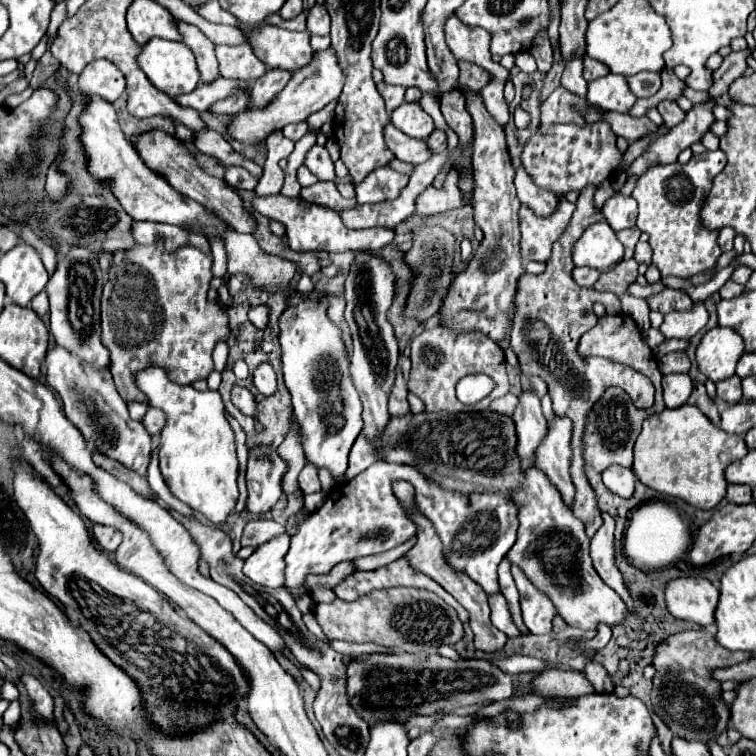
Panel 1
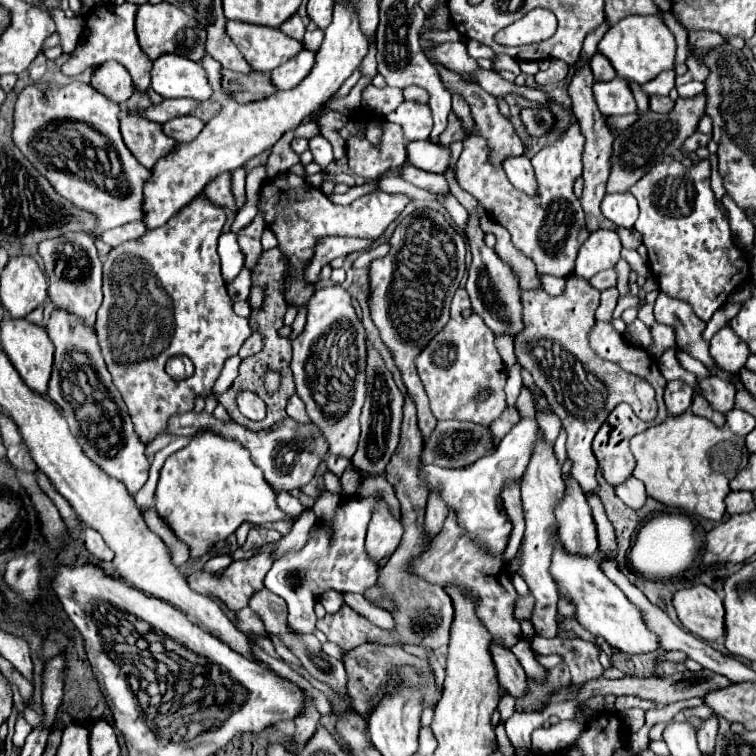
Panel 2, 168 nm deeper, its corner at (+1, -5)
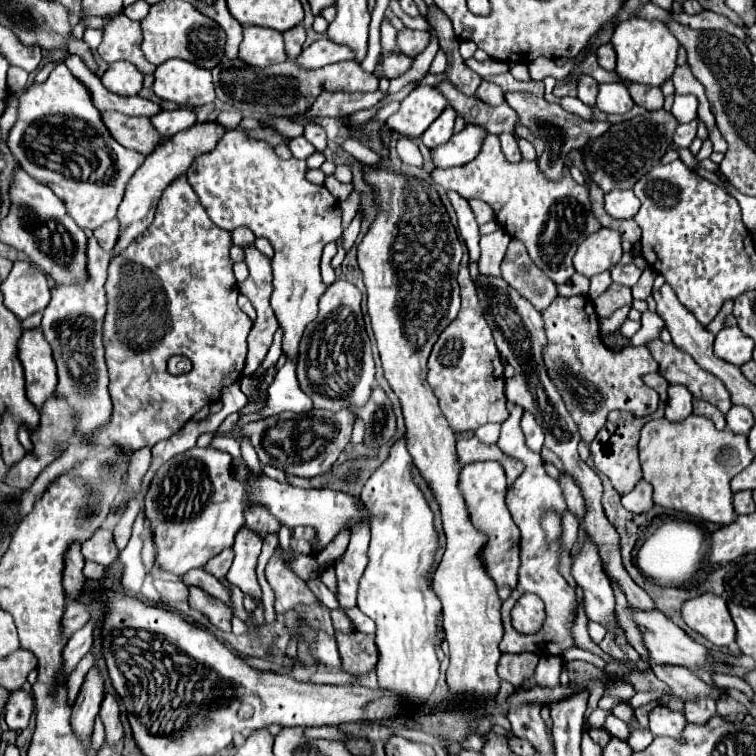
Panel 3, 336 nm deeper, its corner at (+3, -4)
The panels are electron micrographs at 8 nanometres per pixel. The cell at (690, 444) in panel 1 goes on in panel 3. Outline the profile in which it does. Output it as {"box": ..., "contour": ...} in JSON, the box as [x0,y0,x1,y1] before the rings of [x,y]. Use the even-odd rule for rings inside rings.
{"box":[639,415,755,525],"contour":[[[689,415],[679,423],[651,419],[645,423],[639,441],[643,479],[653,485],[655,505],[717,525],[729,525],[735,519],[729,481],[741,473],[753,457],[755,453],[747,447],[747,435],[737,435],[729,429],[717,431],[713,421],[701,415]]]}

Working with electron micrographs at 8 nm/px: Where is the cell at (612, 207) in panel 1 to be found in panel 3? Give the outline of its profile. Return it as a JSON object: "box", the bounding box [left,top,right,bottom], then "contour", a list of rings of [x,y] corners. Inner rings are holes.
{"box":[605,191,639,219],"contour":[[[611,191],[605,195],[605,211],[615,219],[631,219],[639,211],[639,199],[633,191]]]}

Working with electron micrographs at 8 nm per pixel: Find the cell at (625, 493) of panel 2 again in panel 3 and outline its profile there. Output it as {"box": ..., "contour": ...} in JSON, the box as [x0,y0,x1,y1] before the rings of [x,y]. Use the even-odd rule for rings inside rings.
{"box":[621,481,653,513],"contour":[[[639,481],[631,493],[621,497],[621,503],[631,513],[647,513],[653,507],[651,485],[647,481]]]}

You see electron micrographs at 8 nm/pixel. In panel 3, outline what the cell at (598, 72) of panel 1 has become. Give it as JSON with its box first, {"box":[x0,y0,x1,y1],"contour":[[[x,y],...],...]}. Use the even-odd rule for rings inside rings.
{"box":[597,43,617,71],"contour":[[[605,43],[597,49],[597,57],[599,57],[599,65],[607,71],[615,71],[615,61],[617,61],[617,55],[613,51],[613,45],[611,43]]]}

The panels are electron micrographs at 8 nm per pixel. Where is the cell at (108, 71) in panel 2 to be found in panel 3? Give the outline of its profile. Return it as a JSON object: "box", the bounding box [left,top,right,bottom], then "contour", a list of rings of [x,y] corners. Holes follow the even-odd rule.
{"box":[101,61,143,95],"contour":[[[115,61],[101,77],[103,85],[117,95],[137,95],[143,87],[143,75],[129,61]]]}

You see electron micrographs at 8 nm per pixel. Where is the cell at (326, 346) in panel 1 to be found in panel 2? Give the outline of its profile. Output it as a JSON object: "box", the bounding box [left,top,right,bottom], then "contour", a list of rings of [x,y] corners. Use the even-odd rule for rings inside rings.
{"box":[291,286,365,458],"contour":[[[329,286],[317,290],[309,300],[309,314],[307,324],[303,332],[293,338],[293,358],[291,358],[291,370],[295,378],[297,396],[305,402],[307,416],[311,422],[323,432],[323,438],[327,440],[329,454],[351,458],[355,454],[357,442],[359,442],[359,414],[365,400],[365,328],[361,320],[357,320],[351,296],[341,286]]]}

